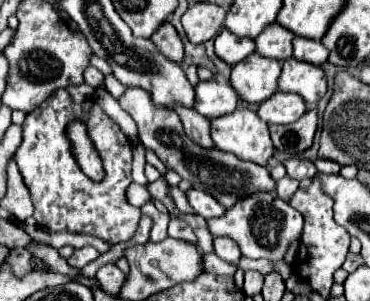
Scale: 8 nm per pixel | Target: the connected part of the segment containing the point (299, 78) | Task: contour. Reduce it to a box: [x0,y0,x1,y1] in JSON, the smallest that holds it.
[278,58,328,104]

